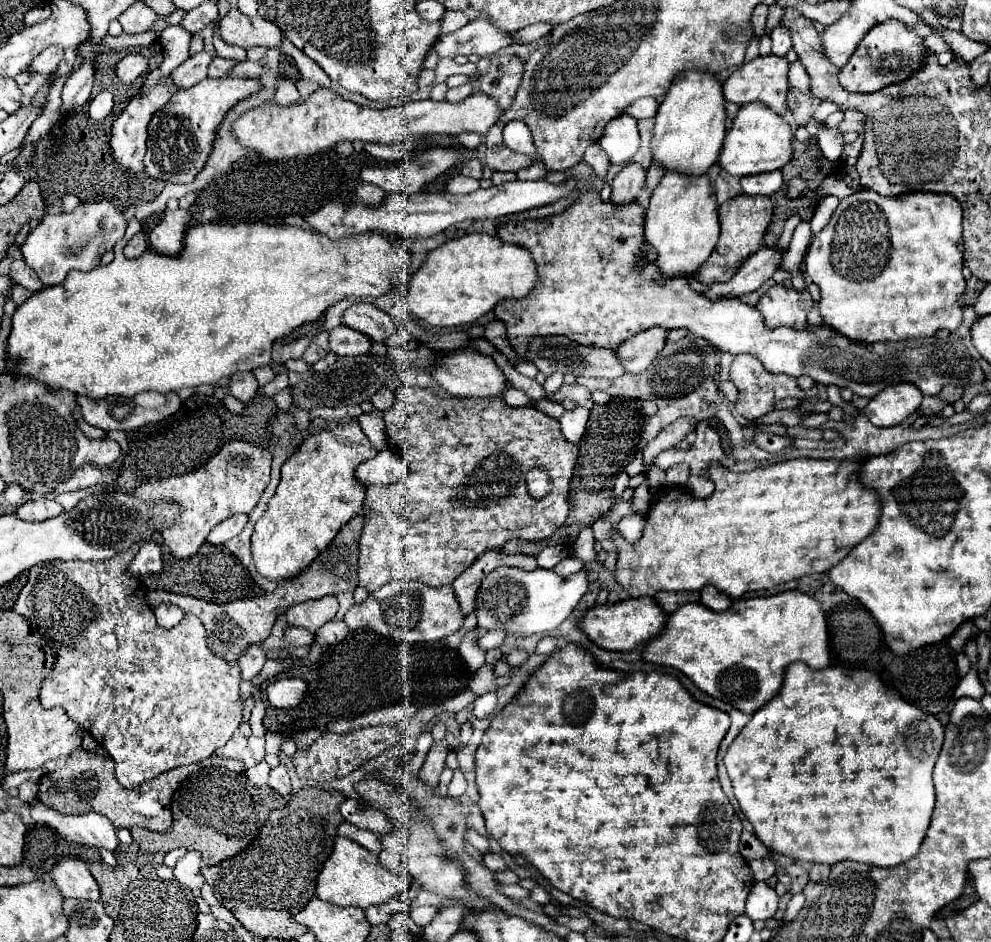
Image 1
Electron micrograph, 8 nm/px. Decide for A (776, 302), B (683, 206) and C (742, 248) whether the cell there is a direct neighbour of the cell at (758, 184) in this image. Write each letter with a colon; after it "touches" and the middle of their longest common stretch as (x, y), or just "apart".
A: apart
B: apart
C: touches (756, 195)

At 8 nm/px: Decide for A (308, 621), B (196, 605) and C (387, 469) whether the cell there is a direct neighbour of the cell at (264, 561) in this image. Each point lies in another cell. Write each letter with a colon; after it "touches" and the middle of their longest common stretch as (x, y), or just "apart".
A: apart
B: touches (322, 550)
C: touches (358, 466)

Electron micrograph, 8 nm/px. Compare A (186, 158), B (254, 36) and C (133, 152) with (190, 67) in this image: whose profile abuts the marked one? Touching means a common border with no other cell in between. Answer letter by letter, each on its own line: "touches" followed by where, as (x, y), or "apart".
A: touches (194, 84)
B: apart
C: touches (174, 82)

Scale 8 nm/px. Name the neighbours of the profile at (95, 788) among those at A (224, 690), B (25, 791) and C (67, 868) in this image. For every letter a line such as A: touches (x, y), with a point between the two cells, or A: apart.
A: touches (149, 779)
B: touches (37, 792)
C: apart

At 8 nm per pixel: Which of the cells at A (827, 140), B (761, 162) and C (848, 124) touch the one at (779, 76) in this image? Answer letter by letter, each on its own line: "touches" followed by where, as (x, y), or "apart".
A: apart
B: touches (765, 104)
C: apart

